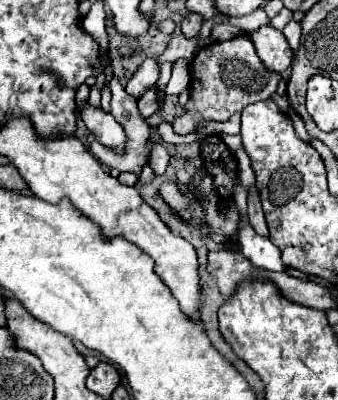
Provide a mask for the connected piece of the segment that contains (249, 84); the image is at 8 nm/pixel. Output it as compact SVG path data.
M244 33L244 35L238 35L228 41L210 43L206 47L198 49L198 53L192 59L190 101L186 105L188 111L173 121L174 132L183 136L195 133L198 130L199 122L204 119L228 121L234 113L240 113L246 105L270 99L270 95L276 93L280 79L282 77L278 73L268 71L260 63L250 35Z

